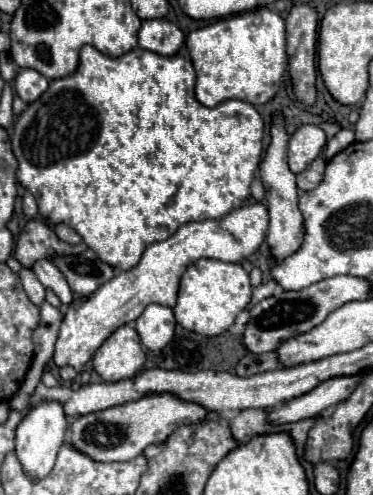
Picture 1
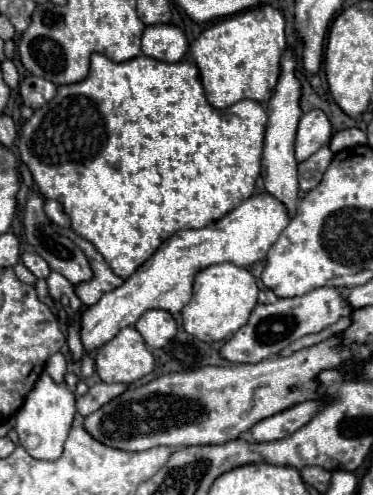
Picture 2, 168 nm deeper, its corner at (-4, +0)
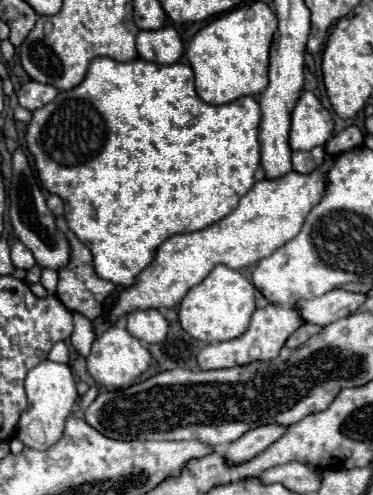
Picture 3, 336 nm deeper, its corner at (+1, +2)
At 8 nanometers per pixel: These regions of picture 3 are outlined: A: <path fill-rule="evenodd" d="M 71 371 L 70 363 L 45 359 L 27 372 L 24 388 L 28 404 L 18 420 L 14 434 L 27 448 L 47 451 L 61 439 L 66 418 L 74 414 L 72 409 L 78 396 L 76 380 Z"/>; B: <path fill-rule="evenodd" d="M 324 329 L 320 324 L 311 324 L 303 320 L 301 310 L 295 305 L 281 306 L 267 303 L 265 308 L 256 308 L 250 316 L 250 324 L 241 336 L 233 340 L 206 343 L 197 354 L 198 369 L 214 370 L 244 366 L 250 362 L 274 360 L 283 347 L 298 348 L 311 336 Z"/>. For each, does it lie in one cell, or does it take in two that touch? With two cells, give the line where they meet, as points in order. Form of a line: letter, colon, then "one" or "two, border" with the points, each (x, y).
A: one
B: two, border (308, 323), (301, 325), (285, 341), (286, 346)

